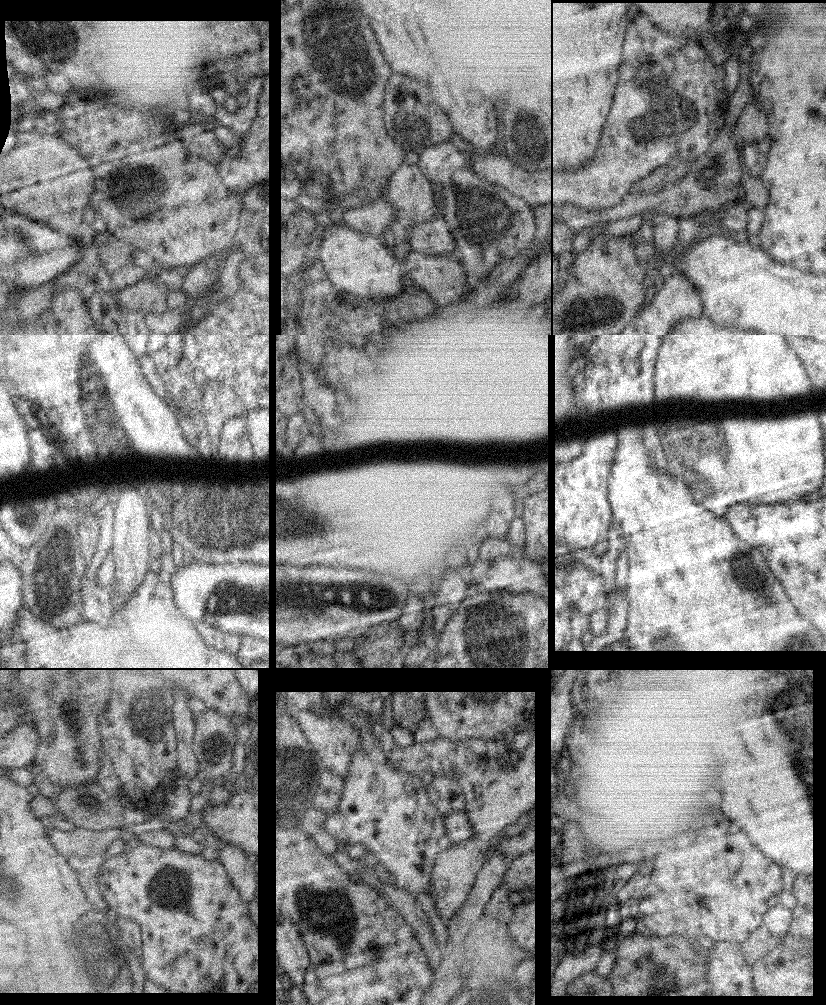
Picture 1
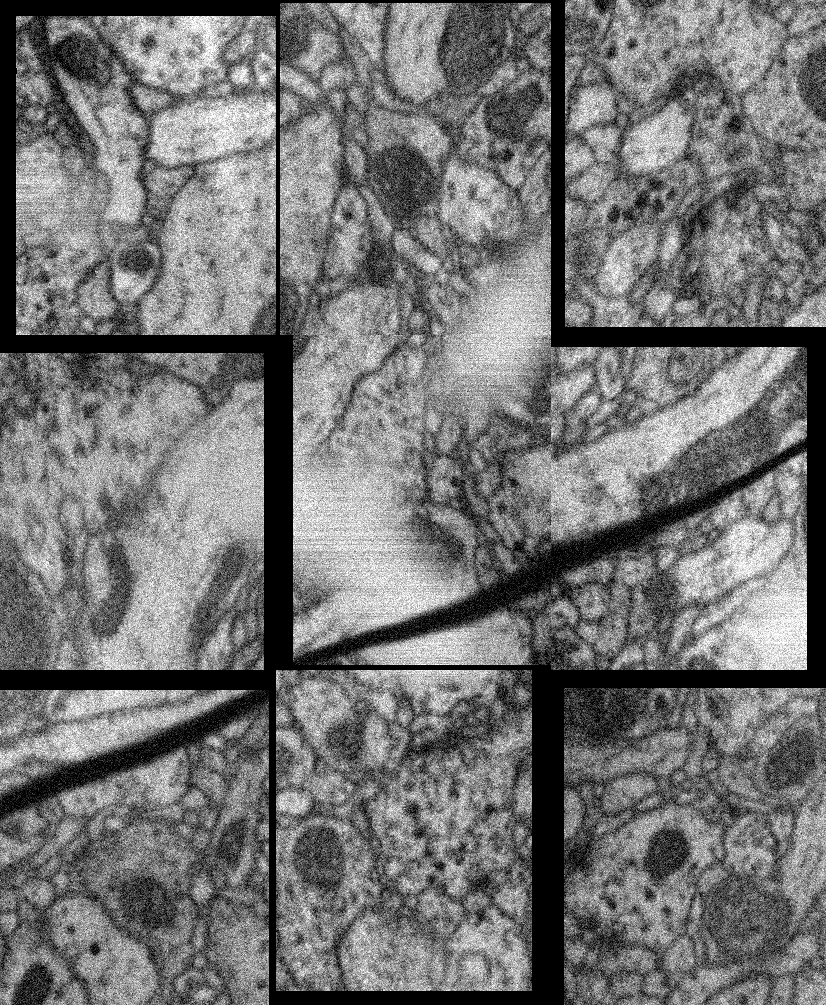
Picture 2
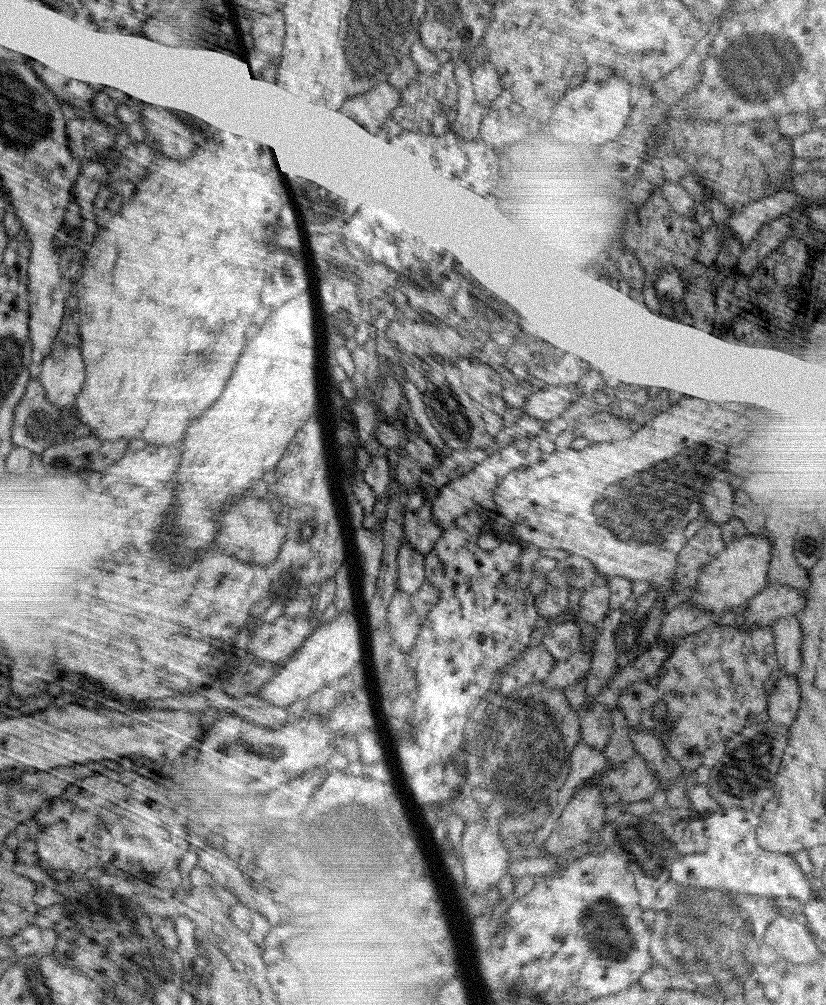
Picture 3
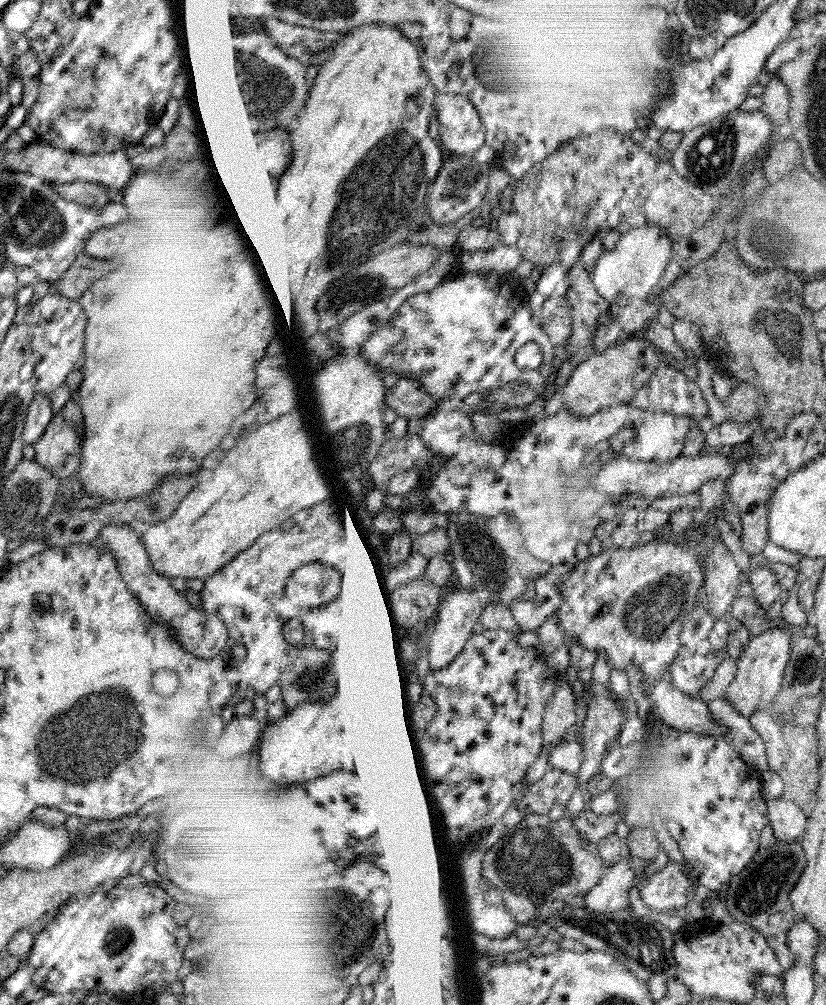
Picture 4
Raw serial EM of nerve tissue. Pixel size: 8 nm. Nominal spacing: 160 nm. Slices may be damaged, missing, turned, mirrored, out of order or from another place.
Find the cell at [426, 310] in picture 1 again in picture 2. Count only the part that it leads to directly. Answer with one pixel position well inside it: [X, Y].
[592, 183]

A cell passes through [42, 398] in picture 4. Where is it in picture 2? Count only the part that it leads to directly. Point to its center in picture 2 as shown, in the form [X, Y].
[90, 79]

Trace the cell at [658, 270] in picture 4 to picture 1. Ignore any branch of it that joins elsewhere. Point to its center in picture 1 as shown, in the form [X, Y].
[361, 264]

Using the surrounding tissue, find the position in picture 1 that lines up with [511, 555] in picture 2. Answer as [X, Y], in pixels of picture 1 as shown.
[415, 600]

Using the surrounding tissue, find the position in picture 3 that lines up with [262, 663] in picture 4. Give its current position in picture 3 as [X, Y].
[331, 538]

